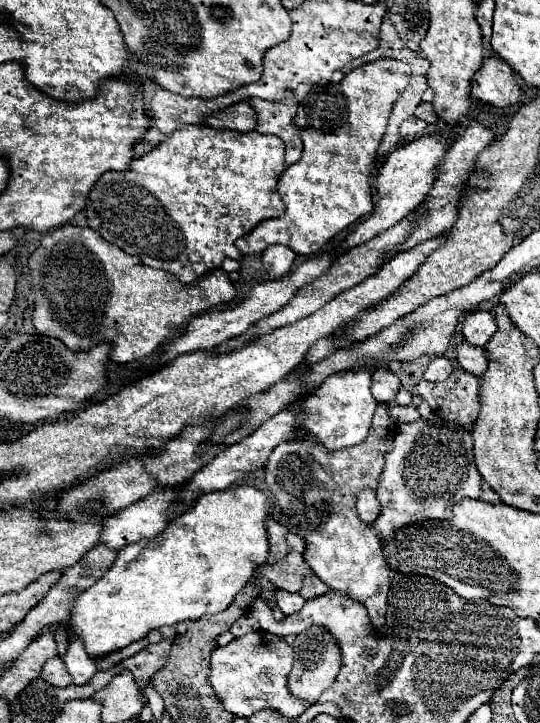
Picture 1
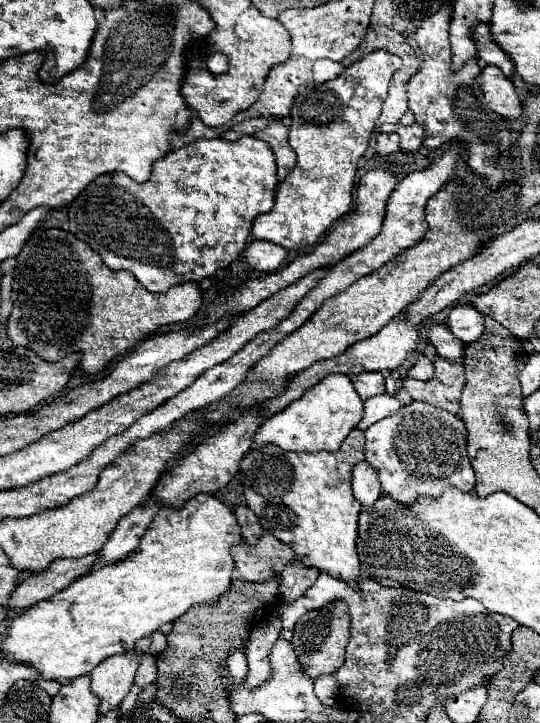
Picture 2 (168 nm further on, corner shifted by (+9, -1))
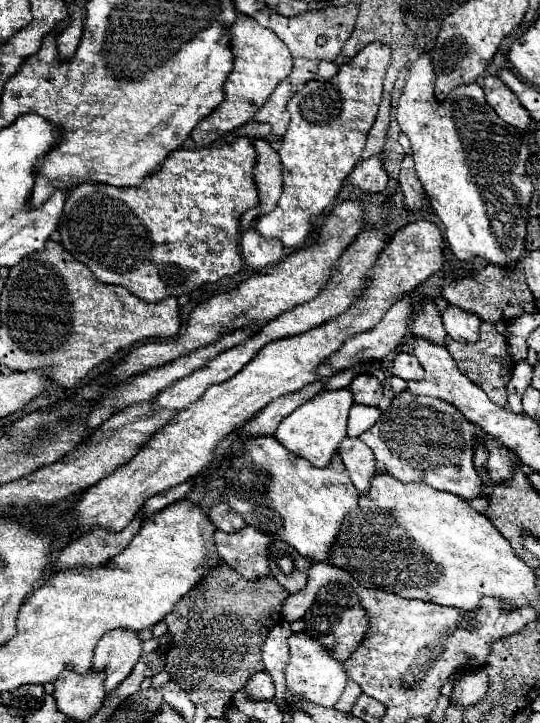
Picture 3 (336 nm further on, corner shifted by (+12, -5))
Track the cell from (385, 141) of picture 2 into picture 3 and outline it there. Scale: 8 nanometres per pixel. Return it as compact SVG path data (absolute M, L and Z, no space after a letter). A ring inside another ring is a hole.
M372 156L368 160L362 160L348 176L350 184L366 190L366 192L382 192L388 184L386 168L378 156Z

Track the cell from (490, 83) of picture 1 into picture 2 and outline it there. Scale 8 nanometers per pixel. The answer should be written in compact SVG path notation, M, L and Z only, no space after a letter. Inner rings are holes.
M485 66L477 78L477 84L481 86L485 100L493 112L497 112L505 118L521 116L523 106L513 88L513 82L509 78L505 78L497 66Z

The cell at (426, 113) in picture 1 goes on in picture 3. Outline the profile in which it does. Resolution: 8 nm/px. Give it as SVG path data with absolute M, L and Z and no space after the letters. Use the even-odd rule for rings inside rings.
M406 152L404 160L402 160L402 170L398 176L398 182L402 186L404 192L404 206L406 208L422 208L422 184L414 172L414 162L412 162L412 154Z

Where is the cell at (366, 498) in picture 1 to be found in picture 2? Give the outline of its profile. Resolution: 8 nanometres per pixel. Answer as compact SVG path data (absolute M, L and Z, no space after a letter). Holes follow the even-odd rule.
M367 460L357 462L353 468L353 494L355 494L355 500L359 500L361 506L367 506L367 508L373 506L381 496L379 476L375 474L373 466Z

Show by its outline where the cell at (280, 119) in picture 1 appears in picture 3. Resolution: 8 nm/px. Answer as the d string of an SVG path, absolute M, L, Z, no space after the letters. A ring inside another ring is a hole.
M266 140L252 142L258 152L254 180L260 192L260 208L274 208L282 194L282 164L278 152Z

